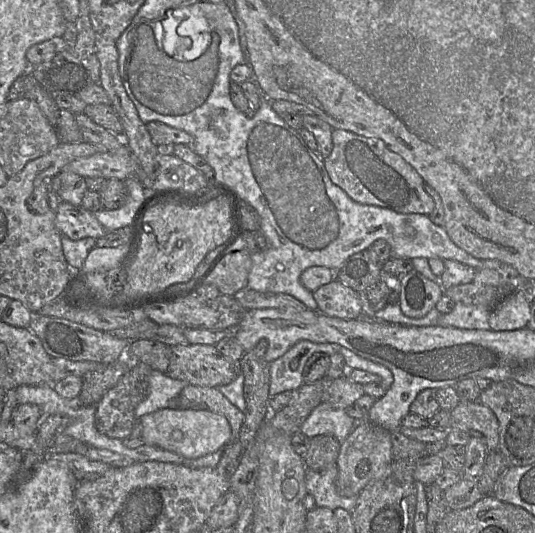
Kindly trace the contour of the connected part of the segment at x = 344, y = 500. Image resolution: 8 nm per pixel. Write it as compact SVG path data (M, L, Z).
M332 464L324 471L314 471L307 468L305 474L306 489L315 499L317 507L326 507L331 510L337 508L352 512L357 496L342 497L336 491L335 481L338 474L336 464Z

